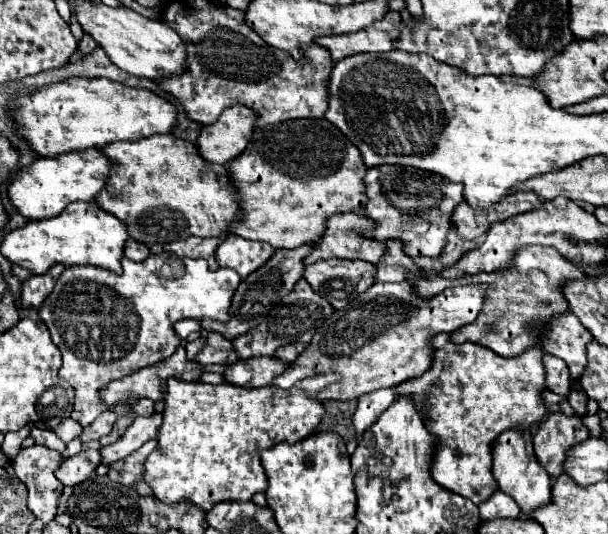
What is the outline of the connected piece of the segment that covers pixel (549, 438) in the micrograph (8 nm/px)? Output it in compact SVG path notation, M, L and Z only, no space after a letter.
M549 413L533 435L533 447L539 463L551 477L563 473L565 451L589 437L589 429L579 417L567 417L563 413Z

